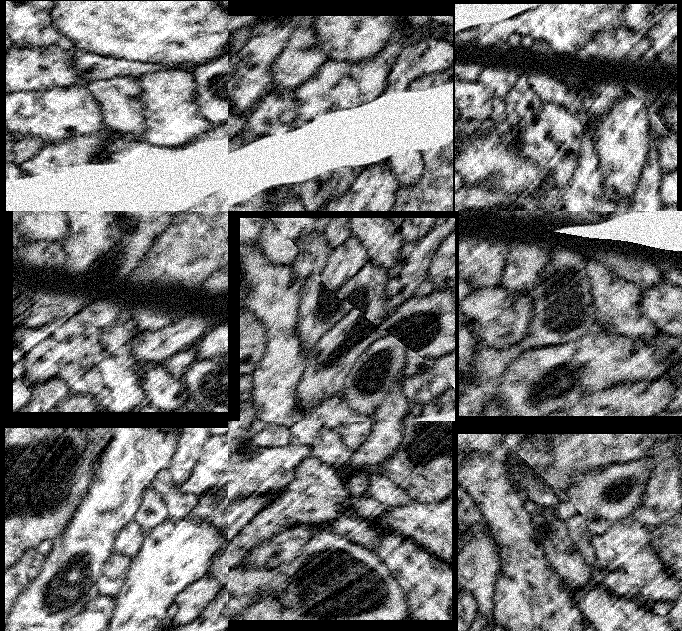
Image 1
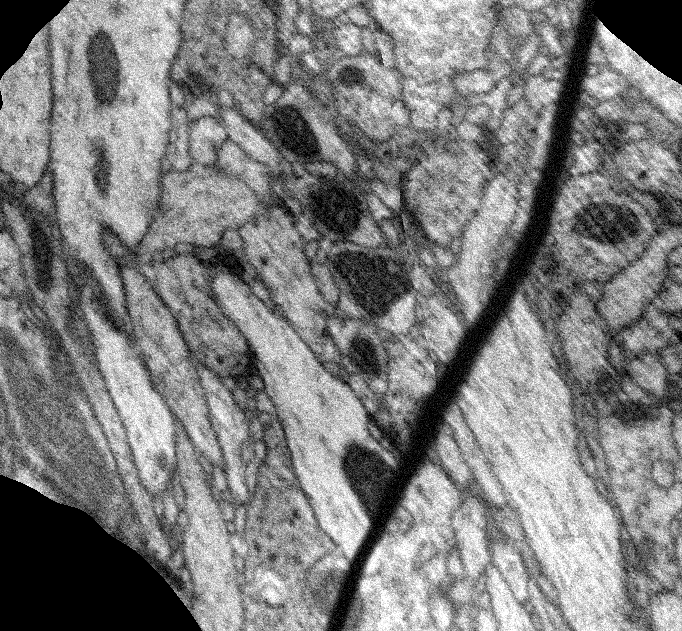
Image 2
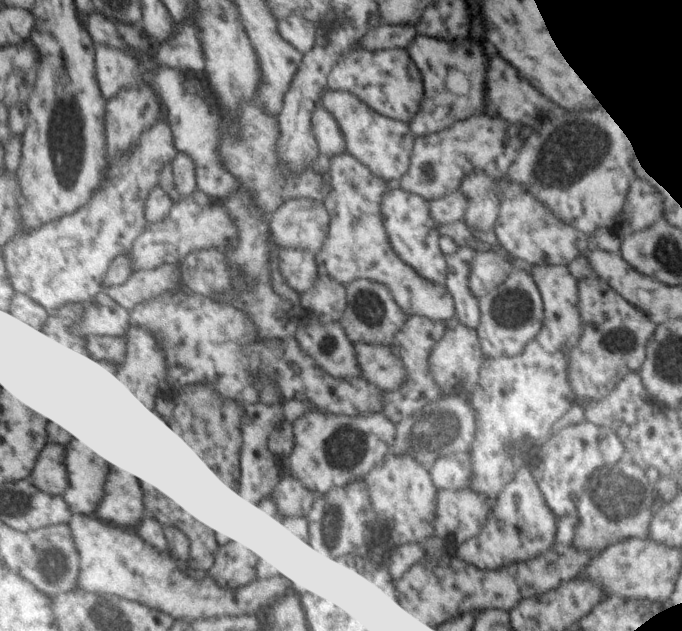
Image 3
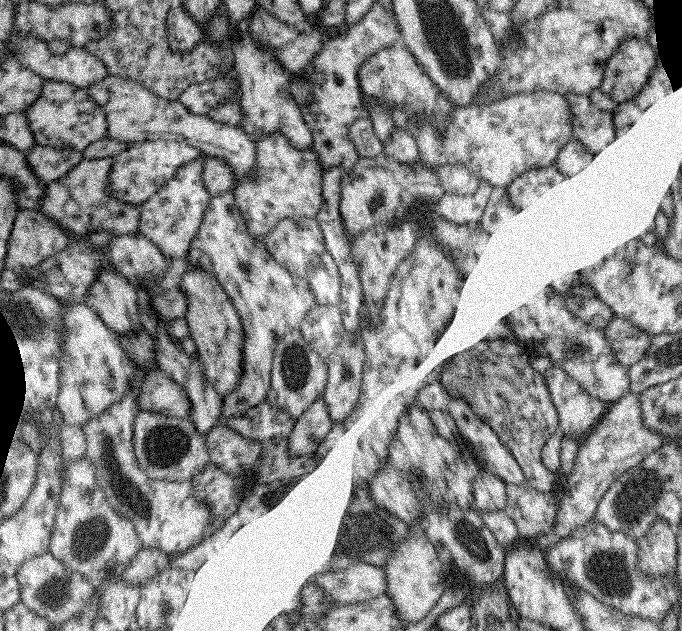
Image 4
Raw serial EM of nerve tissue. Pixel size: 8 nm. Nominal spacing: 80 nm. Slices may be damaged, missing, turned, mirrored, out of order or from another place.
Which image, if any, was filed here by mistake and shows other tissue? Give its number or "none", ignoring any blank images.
2

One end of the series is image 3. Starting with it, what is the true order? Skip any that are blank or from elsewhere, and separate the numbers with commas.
3, 4, 1

